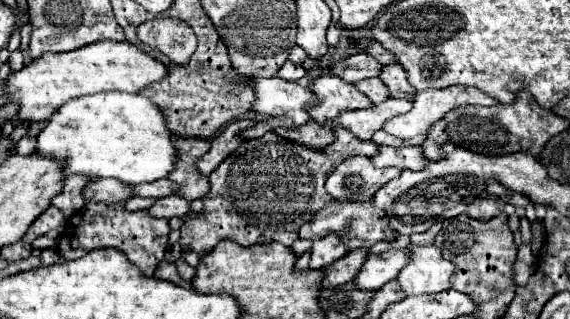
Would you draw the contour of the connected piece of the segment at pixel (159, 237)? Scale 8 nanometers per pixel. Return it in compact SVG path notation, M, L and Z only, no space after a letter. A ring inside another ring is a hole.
M86 202L70 224L72 226L68 226L68 230L58 242L58 252L64 260L80 258L84 256L84 252L90 252L96 248L118 248L146 276L154 276L156 266L164 260L170 226L166 218L154 218L148 214L148 210L128 212L124 208L124 202L112 202L112 204Z

